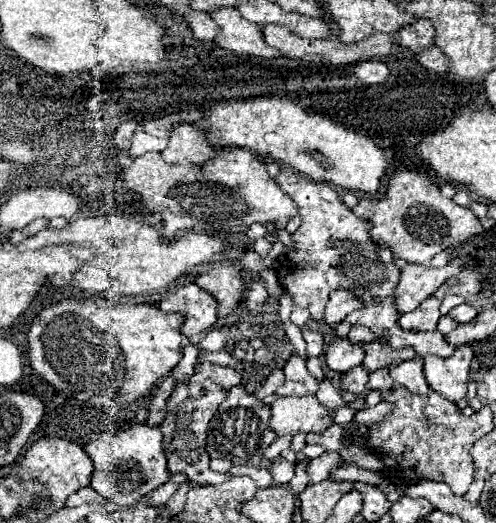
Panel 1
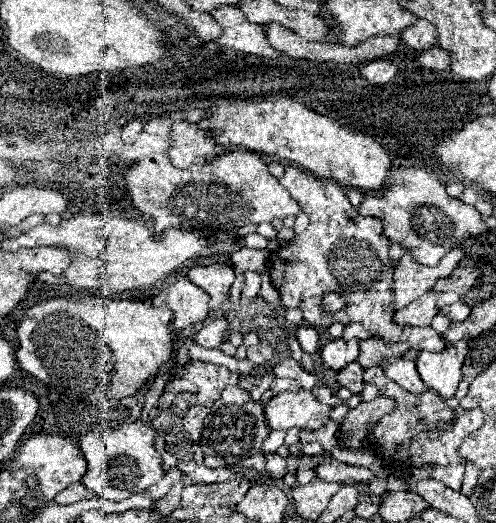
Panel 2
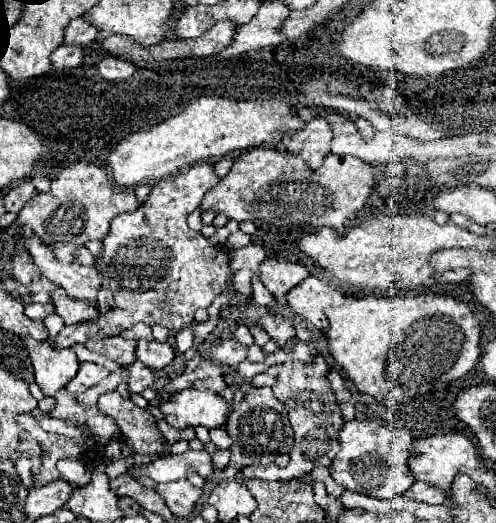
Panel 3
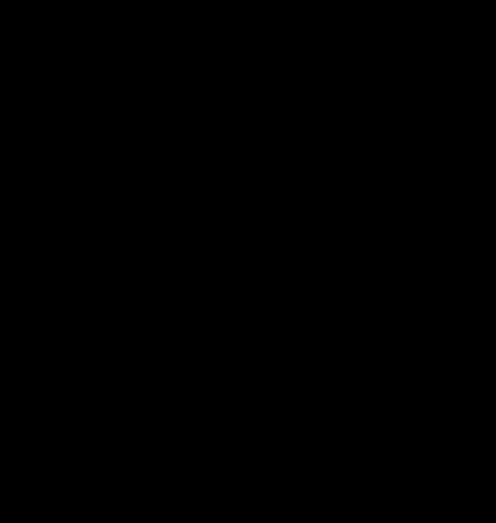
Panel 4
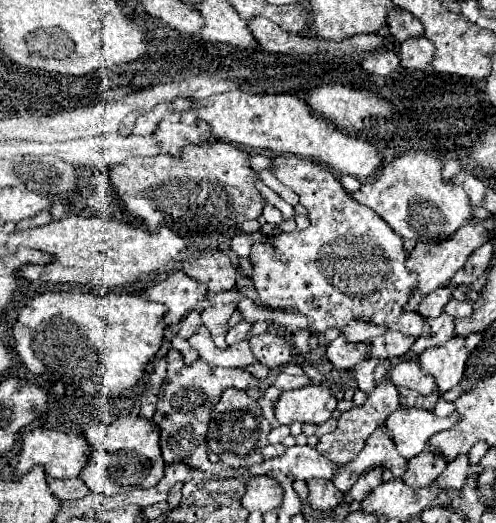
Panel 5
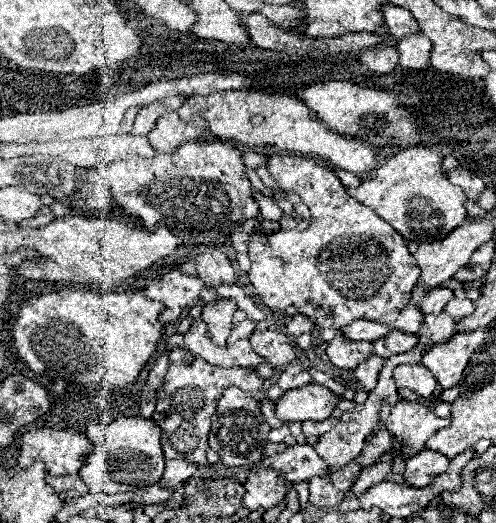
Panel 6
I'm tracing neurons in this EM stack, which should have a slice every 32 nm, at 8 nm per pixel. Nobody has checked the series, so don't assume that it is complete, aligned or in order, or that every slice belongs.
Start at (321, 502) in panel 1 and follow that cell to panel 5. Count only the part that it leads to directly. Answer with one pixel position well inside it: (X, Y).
(322, 496)

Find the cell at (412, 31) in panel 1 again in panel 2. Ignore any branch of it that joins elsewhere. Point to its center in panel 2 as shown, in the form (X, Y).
(423, 36)

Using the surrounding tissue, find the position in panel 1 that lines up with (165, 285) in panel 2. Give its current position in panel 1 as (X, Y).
(172, 287)

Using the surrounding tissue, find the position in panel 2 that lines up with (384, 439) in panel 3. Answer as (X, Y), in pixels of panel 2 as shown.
(111, 439)

